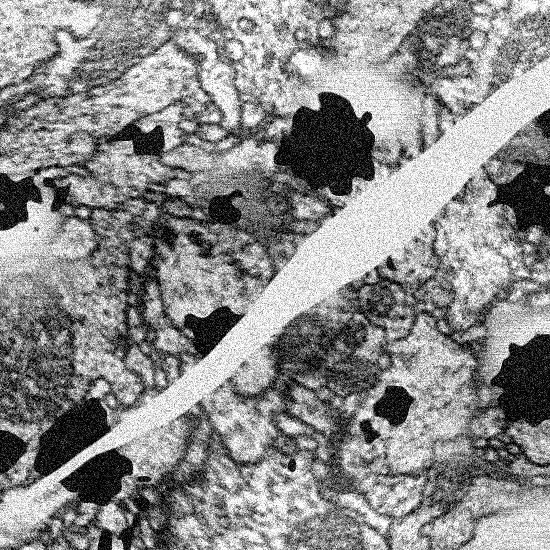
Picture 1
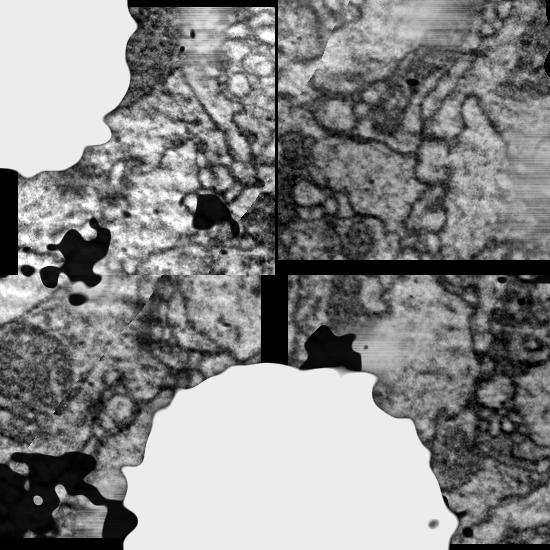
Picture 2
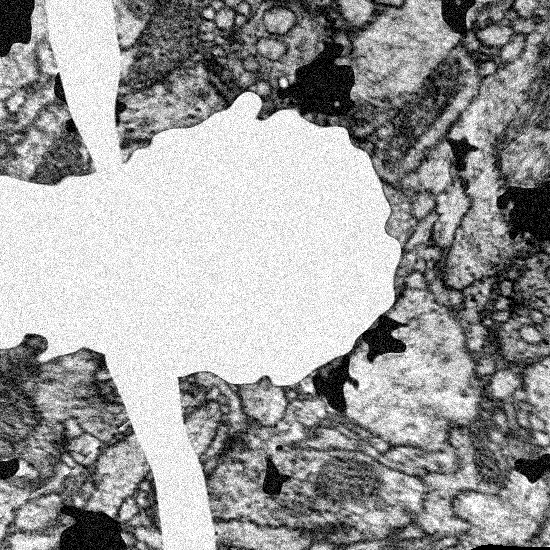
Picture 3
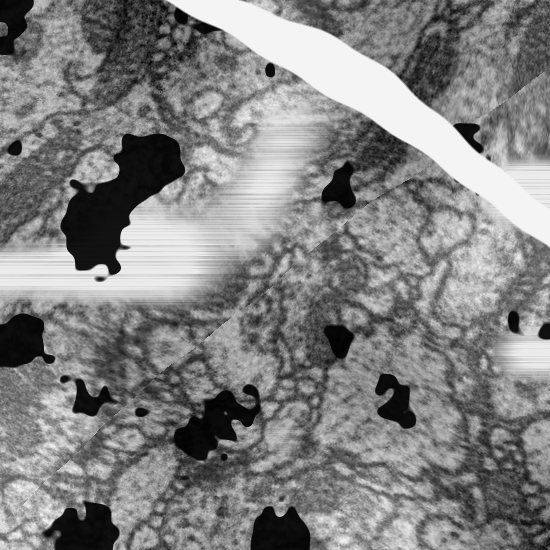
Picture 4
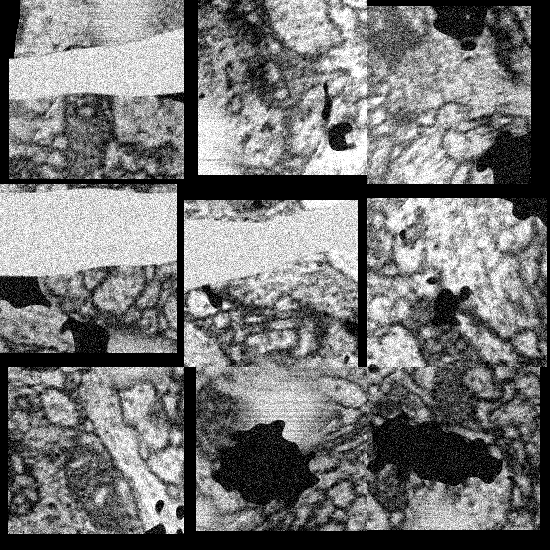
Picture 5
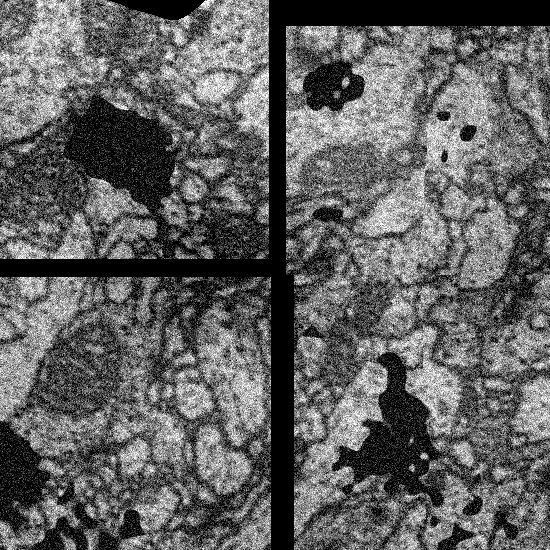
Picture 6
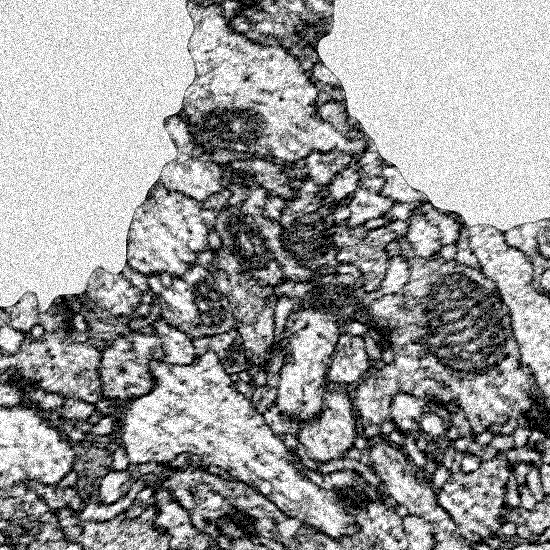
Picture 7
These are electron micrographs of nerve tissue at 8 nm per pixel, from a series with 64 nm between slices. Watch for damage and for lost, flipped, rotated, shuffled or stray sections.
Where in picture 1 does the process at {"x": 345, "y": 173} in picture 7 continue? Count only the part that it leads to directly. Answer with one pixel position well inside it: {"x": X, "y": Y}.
{"x": 211, "y": 133}

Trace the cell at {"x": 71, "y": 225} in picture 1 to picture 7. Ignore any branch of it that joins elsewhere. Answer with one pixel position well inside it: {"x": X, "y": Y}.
{"x": 424, "y": 238}

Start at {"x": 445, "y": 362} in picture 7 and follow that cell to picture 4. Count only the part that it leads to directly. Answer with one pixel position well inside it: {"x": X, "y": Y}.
{"x": 32, "y": 400}

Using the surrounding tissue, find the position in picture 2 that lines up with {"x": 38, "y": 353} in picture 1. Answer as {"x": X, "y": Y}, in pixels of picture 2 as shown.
{"x": 38, "y": 380}

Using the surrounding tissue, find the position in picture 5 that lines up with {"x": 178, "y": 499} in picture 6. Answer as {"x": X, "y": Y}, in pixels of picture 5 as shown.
{"x": 162, "y": 311}

